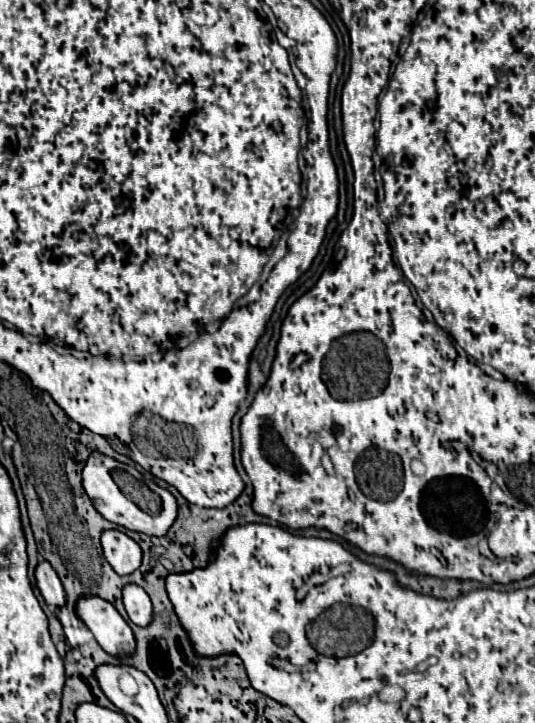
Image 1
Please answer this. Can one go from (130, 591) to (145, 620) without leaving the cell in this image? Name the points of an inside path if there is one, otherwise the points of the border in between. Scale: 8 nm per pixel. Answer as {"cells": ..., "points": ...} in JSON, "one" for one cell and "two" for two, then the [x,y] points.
{"cells":"one","points":[[143,612]]}

